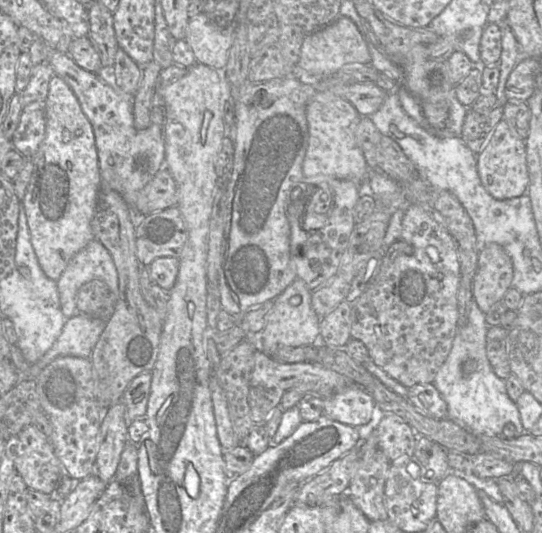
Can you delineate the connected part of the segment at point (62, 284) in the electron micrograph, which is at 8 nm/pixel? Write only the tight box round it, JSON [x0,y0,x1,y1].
[57,239,119,321]

